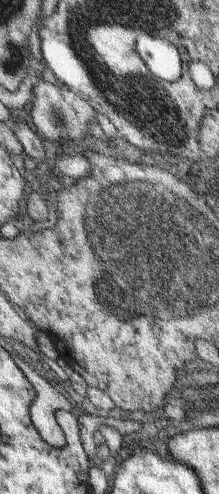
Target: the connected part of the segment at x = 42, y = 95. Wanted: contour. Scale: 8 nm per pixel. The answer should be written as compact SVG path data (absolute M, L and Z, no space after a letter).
M42 80L33 89L31 119L34 128L45 138L54 142L57 140L76 140L88 134L88 124L96 121L96 110L84 101L79 94L72 92L71 88L62 87L60 84L50 84Z

